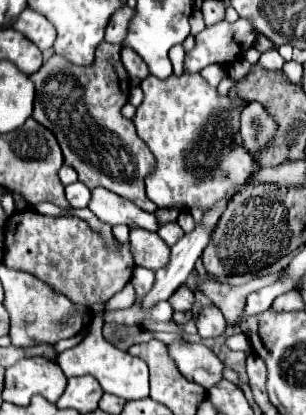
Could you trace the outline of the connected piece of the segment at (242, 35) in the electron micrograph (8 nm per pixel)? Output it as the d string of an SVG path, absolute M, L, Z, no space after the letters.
M238 19L236 23L220 21L212 27L206 27L196 35L196 45L186 53L184 71L200 73L204 67L218 63L222 67L232 65L242 59L242 55L254 47L258 37L256 27L250 19Z

